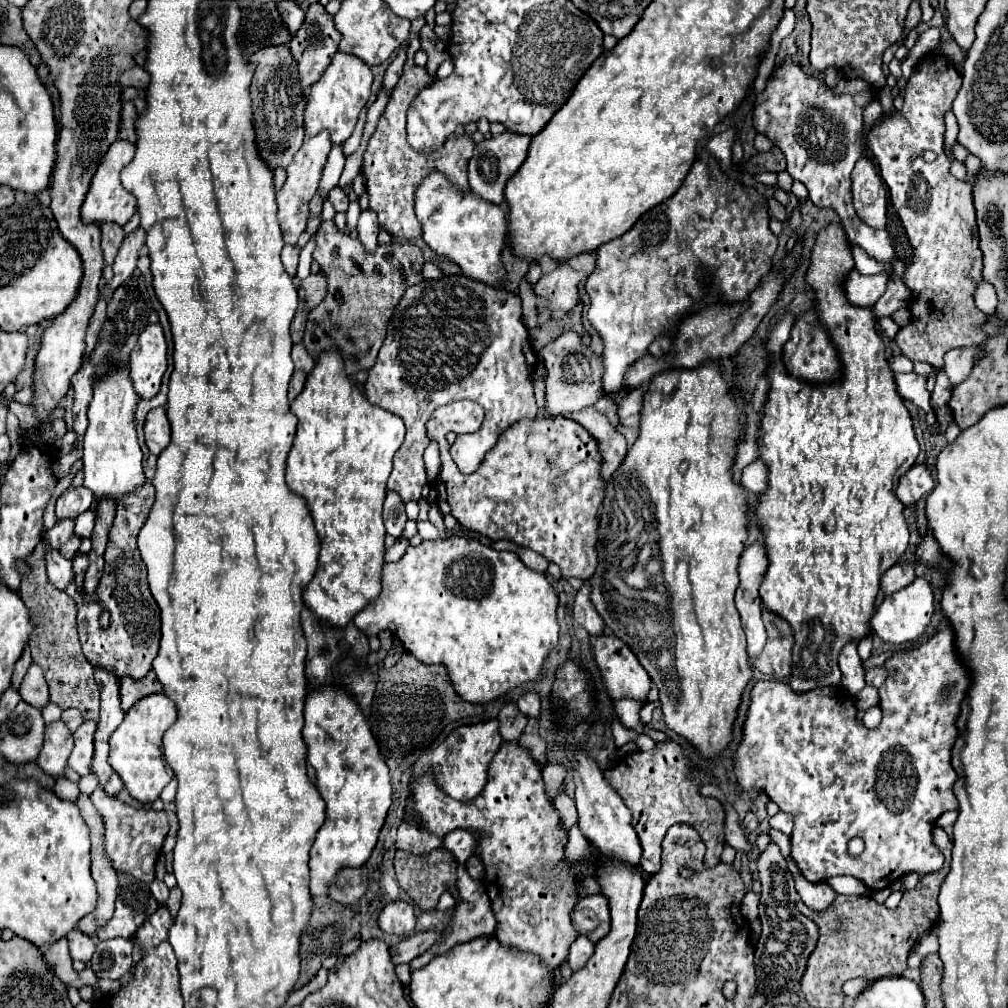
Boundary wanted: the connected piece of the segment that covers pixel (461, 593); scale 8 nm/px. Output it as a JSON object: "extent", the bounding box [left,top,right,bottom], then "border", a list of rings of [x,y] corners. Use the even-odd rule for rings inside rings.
{"extent":[353,537,559,703],"border":[[[449,537],[449,539],[421,541],[421,545],[417,545],[417,547],[407,547],[407,553],[397,563],[387,563],[383,567],[383,573],[381,573],[381,595],[375,601],[371,601],[363,611],[359,611],[355,615],[355,619],[353,619],[353,623],[365,635],[379,635],[379,631],[387,629],[393,623],[401,643],[405,645],[405,649],[409,653],[413,653],[417,659],[425,661],[425,663],[439,663],[439,665],[443,665],[447,669],[447,675],[449,675],[451,683],[453,683],[453,689],[465,701],[469,701],[469,703],[487,703],[487,701],[493,701],[495,697],[503,695],[509,687],[521,685],[525,681],[533,681],[539,675],[541,665],[543,665],[547,653],[557,645],[557,639],[559,639],[557,603],[559,603],[557,593],[549,585],[545,573],[537,573],[537,571],[525,567],[515,553],[511,553],[511,551],[495,551],[491,547],[483,547],[481,543],[465,539],[465,537]]]}

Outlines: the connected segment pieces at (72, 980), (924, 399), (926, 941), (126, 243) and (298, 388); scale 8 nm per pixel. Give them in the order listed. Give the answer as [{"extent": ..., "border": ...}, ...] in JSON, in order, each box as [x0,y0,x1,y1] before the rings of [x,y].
[{"extent":[45,939,102,999],"border":[[[59,939],[55,945],[51,945],[45,951],[45,961],[49,961],[49,965],[53,965],[57,977],[61,977],[61,981],[65,981],[67,987],[83,987],[83,985],[91,985],[94,989],[94,997],[101,999],[102,994],[98,988],[97,977],[95,973],[77,973],[71,967],[71,957],[69,957],[69,949],[67,949],[67,941]]]},{"extent":[893,373,933,413],"border":[[[895,373],[893,377],[895,377],[897,393],[903,399],[909,399],[911,403],[915,403],[925,413],[933,411],[933,407],[929,403],[929,391],[927,391],[927,379],[925,377],[917,375],[917,373]]]},{"extent":[907,927,939,968],"border":[[[931,927],[929,931],[925,931],[925,933],[919,937],[917,945],[915,945],[913,951],[910,952],[907,960],[908,967],[920,968],[921,959],[923,959],[925,955],[929,955],[929,953],[937,953],[937,949],[939,949],[937,927]]]},{"extent":[101,227,145,301],"border":[[[141,227],[123,239],[121,249],[113,263],[113,279],[101,287],[101,295],[105,297],[105,301],[109,301],[113,291],[133,273],[133,269],[137,267],[137,251],[143,245],[145,245],[145,231]]]},{"extent":[289,371,307,401],"border":[[[295,371],[295,373],[293,373],[293,377],[291,377],[291,381],[289,381],[289,399],[291,399],[291,401],[303,391],[305,379],[307,379],[307,373],[305,373],[305,371]]]}]

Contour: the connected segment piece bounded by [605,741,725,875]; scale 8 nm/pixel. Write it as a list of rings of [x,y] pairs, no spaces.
[[[661,741],[651,751],[635,751],[619,761],[617,767],[605,771],[605,779],[623,797],[633,815],[633,829],[643,847],[641,869],[649,875],[661,869],[661,841],[667,829],[675,823],[687,823],[701,835],[707,845],[705,867],[715,867],[721,861],[725,847],[723,805],[717,799],[699,795],[699,783],[703,783],[707,777],[697,773],[697,779],[691,779],[689,773],[691,769],[683,757],[683,749],[673,741]]]

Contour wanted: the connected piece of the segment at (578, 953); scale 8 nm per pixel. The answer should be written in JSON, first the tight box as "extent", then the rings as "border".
{"extent":[567,935,593,971],"border":[[[579,935],[577,941],[571,945],[571,953],[569,953],[567,961],[569,961],[571,969],[577,971],[589,961],[591,955],[593,955],[593,943],[585,935]]]}

